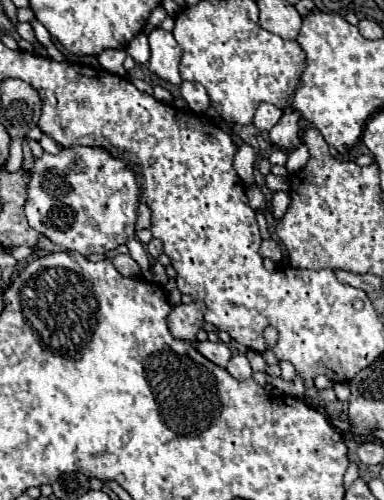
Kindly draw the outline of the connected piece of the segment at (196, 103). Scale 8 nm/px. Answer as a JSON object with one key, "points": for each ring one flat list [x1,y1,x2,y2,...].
{"points":[[183,82,179,88,181,88,181,96,185,98,185,102,189,104,189,108,193,112,203,114,211,106,207,90,201,84,197,84,197,82]]}

